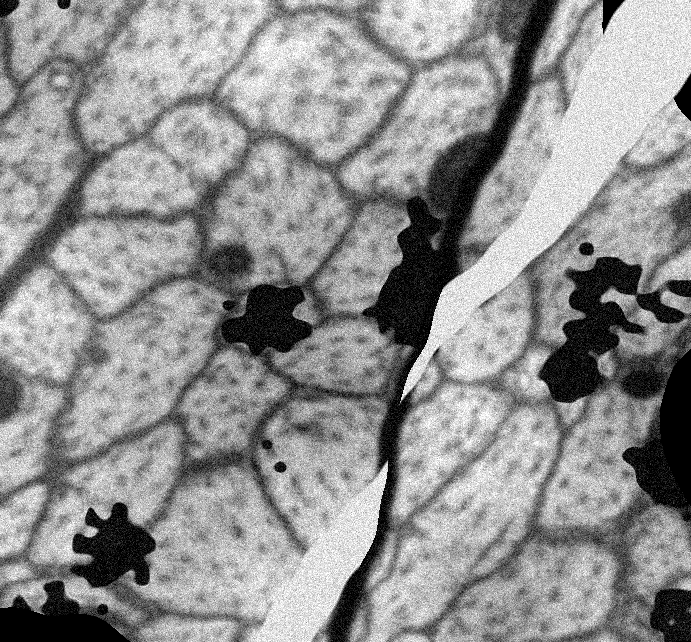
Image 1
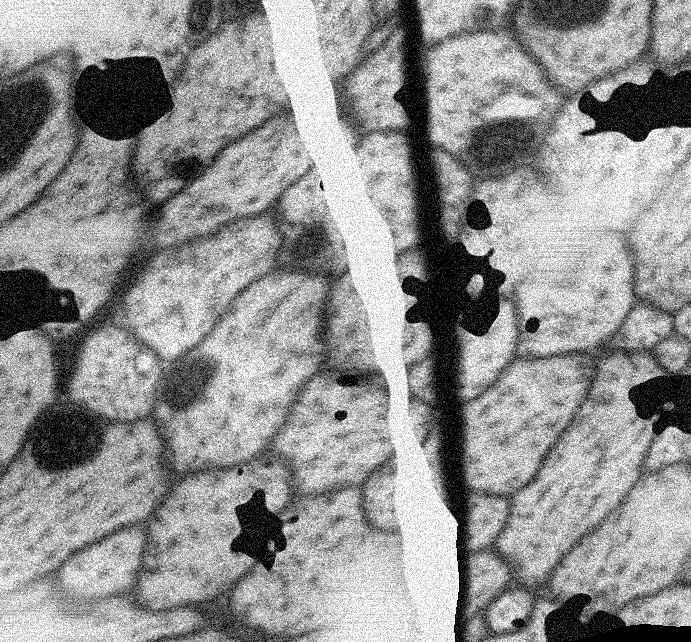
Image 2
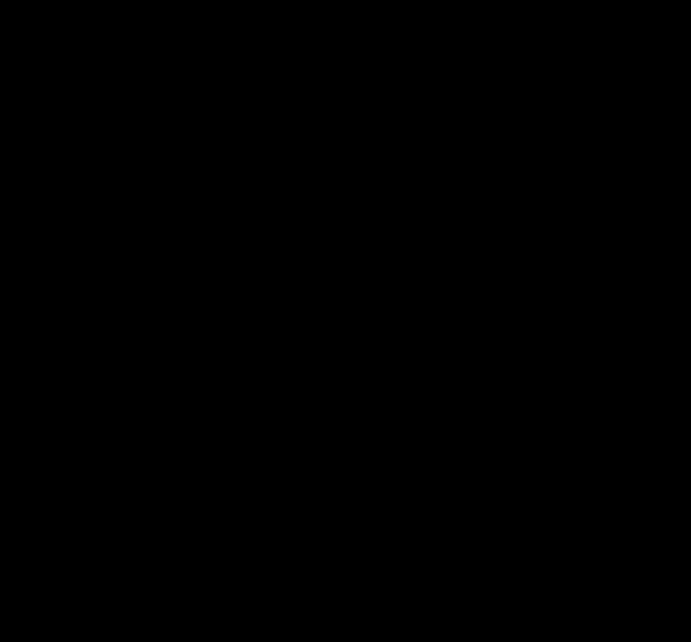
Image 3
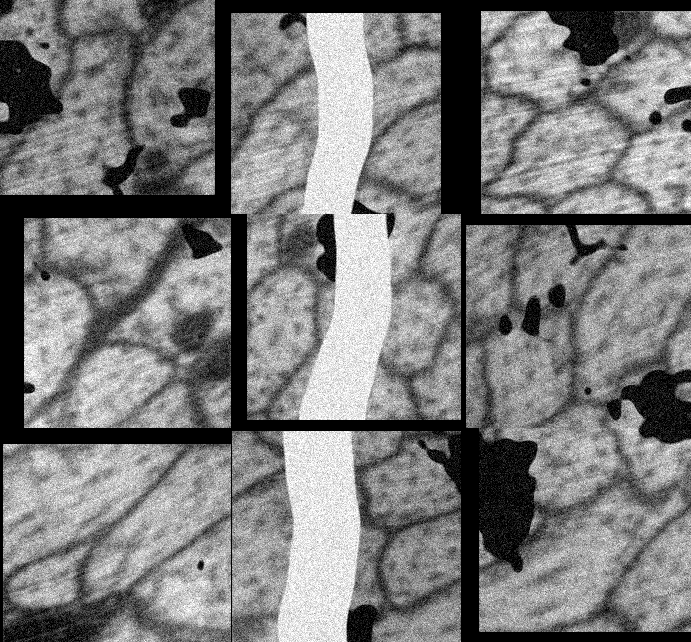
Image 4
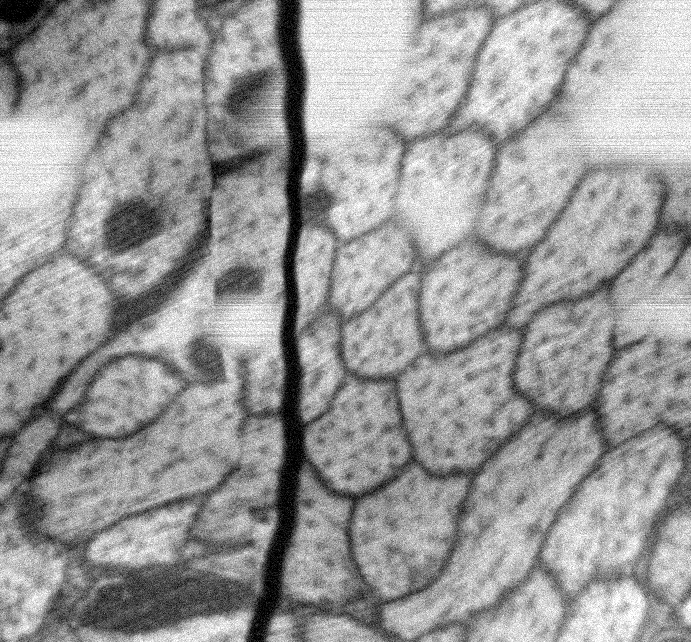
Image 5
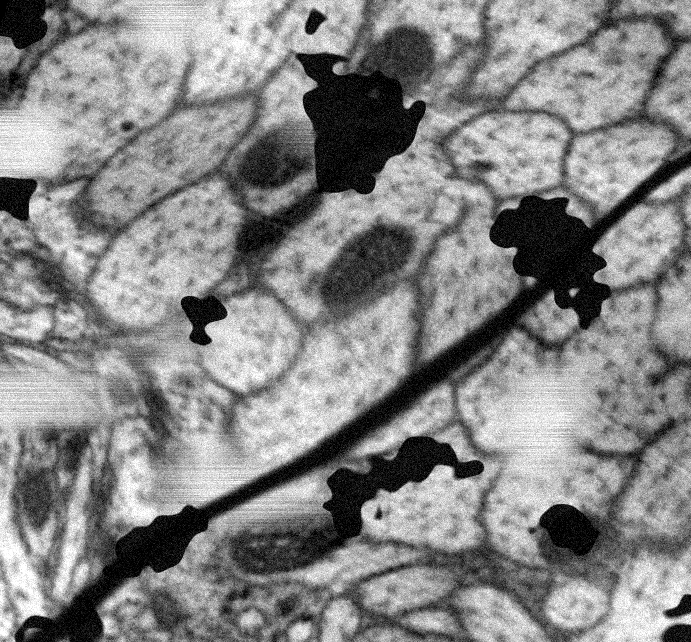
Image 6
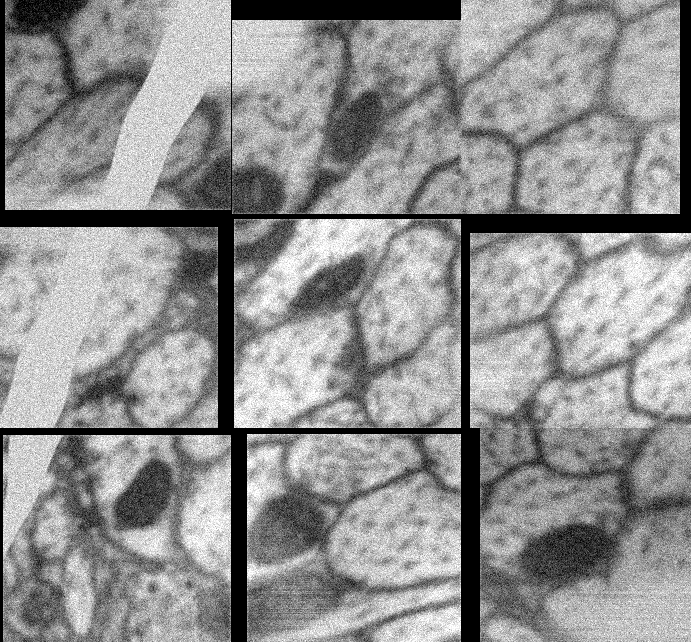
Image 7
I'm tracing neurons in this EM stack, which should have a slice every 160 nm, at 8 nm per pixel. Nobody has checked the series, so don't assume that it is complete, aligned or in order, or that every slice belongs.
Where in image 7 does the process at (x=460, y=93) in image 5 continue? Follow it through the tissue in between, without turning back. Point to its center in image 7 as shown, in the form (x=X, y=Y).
(x=557, y=73)

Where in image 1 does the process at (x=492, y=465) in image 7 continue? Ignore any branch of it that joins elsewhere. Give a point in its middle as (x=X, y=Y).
(x=330, y=458)

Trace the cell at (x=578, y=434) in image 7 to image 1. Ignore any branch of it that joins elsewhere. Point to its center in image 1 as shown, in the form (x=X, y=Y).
(x=414, y=455)

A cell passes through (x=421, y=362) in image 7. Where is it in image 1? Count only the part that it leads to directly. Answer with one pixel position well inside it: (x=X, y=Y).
(x=217, y=414)

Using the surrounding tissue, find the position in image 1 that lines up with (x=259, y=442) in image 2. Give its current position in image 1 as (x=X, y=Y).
(x=187, y=384)

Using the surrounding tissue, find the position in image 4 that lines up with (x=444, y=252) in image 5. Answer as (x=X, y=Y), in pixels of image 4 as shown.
(x=506, y=287)

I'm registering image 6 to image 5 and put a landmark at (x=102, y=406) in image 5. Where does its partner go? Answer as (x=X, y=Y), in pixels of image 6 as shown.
(x=219, y=359)

